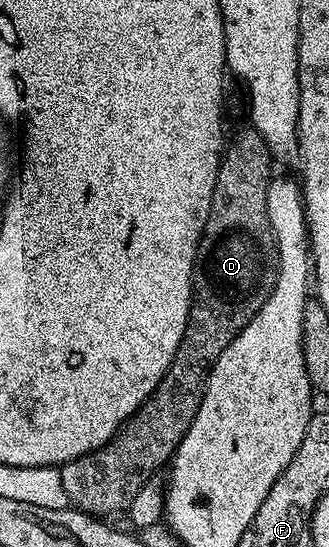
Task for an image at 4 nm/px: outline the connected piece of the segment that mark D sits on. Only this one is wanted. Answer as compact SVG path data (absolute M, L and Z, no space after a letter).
M246 127L243 133L234 137L234 142L225 146L222 163L218 167L218 178L212 191L210 210L202 238L198 240L198 254L194 257L194 283L190 298L190 318L186 324L184 335L180 339L180 347L160 383L152 391L152 395L136 412L129 417L117 437L102 445L96 451L80 455L61 466L64 479L64 491L68 495L70 505L75 509L99 519L110 519L113 513L129 510L132 499L140 491L145 481L159 472L162 464L173 458L174 450L184 439L188 427L192 427L192 419L196 419L196 411L204 399L206 384L210 378L216 359L220 359L220 351L236 339L236 335L250 322L268 295L274 290L276 276L276 250L274 233L270 229L270 220L266 210L266 192L272 176L272 158L261 135L252 127Z

